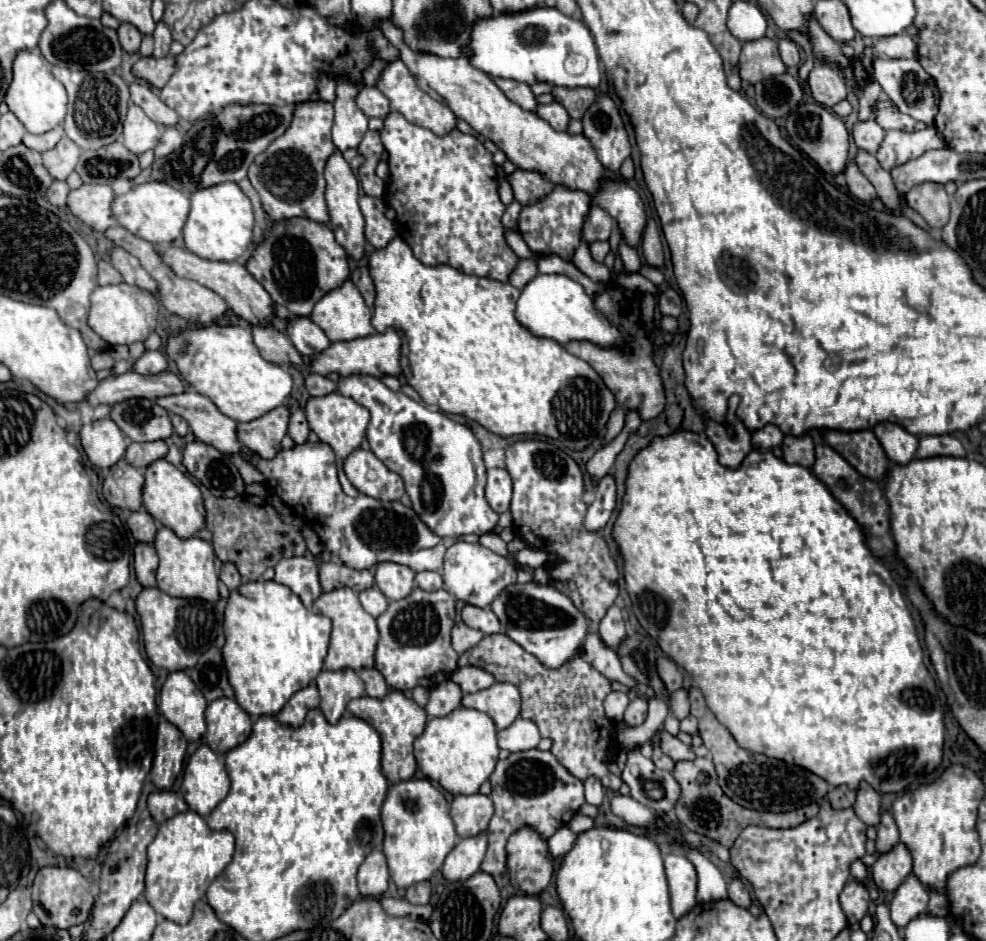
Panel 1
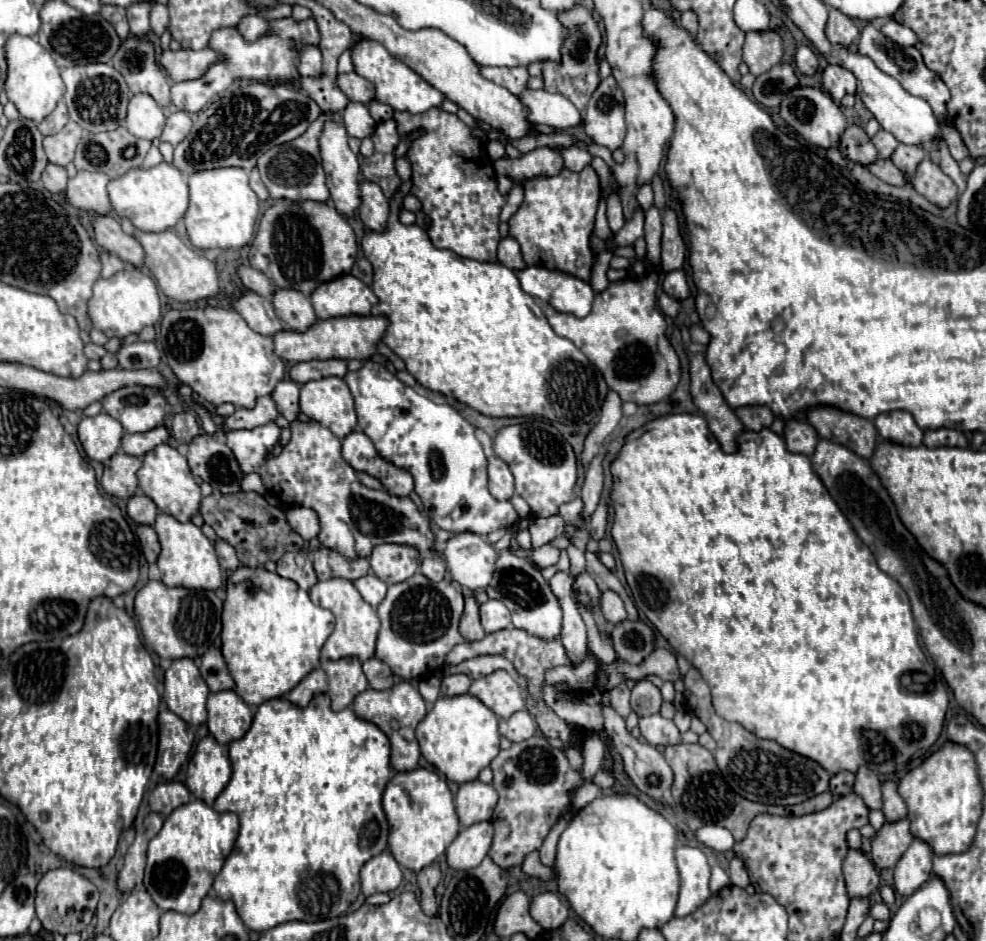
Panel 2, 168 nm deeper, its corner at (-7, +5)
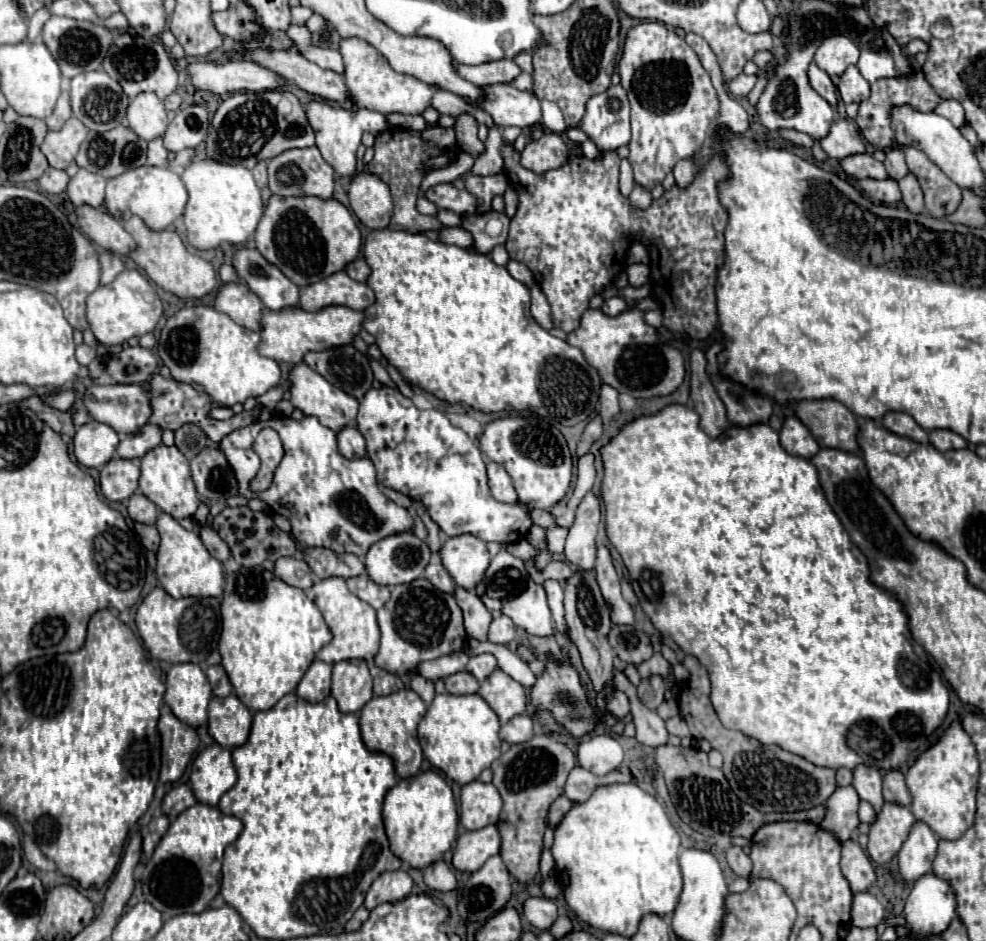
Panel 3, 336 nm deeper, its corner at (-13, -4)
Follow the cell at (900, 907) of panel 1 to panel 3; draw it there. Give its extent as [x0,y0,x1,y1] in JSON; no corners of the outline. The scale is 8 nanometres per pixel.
[897,822,937,882]

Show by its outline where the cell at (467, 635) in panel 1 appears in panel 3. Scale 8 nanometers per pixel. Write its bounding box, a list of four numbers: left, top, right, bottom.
[455,586,491,642]

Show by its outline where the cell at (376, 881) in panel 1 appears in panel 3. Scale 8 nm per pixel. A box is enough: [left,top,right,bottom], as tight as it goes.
[365,870,413,910]

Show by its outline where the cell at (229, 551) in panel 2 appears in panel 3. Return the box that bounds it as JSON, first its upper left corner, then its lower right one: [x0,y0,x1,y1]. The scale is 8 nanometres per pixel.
[199,524,231,562]

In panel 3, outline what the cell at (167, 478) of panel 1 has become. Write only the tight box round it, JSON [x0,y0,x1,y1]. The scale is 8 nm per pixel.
[139,444,199,520]

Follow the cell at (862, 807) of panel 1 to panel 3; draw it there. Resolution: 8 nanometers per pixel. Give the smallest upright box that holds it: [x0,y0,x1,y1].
[853,766,885,810]

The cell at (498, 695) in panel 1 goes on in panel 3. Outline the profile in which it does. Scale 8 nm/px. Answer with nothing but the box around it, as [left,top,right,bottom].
[477,668,527,724]

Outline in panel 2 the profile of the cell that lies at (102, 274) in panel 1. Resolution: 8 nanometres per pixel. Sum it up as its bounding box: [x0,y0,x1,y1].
[101,253,125,277]

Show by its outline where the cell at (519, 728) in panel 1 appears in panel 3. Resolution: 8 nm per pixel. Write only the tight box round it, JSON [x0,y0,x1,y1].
[499,714,533,744]

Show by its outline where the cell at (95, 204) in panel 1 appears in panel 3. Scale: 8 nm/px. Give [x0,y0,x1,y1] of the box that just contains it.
[67,168,107,208]

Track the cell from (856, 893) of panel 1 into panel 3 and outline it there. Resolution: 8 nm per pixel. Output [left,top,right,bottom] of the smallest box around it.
[841,838,875,894]

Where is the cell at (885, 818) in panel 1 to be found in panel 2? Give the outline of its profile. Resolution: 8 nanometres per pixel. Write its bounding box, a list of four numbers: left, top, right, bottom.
[881,783,907,823]

